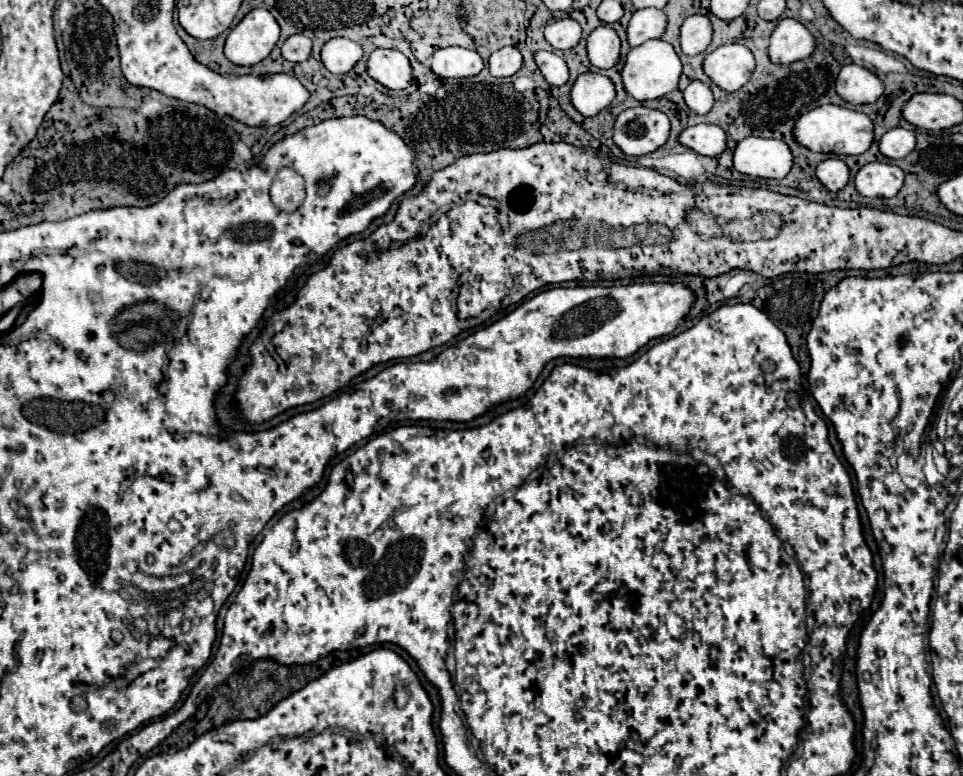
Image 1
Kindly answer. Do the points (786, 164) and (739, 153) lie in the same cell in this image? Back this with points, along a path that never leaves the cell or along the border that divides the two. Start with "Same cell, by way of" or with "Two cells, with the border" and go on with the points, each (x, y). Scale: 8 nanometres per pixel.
Same cell, by way of (762, 159)

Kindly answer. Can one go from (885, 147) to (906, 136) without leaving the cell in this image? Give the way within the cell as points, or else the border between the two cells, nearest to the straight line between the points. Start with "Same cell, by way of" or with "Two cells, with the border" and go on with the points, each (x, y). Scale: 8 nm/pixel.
Same cell, by way of (894, 139)

